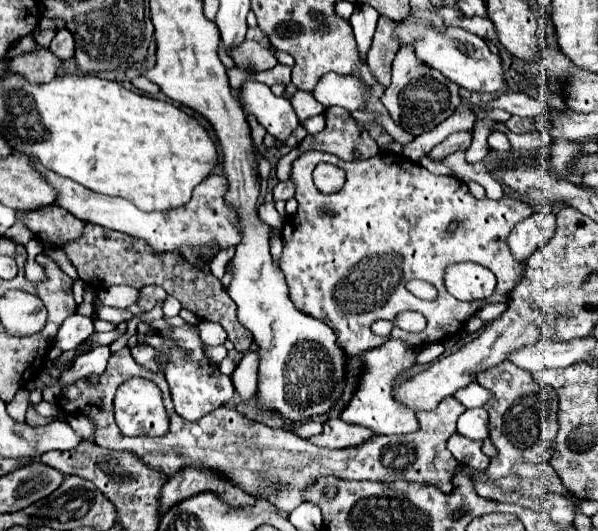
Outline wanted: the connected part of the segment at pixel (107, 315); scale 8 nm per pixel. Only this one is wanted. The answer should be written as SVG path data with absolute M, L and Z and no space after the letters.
M97 306L97 318L107 320L111 324L121 324L121 322L131 322L133 320L133 312L131 310L119 310L119 308L109 308L109 306Z

